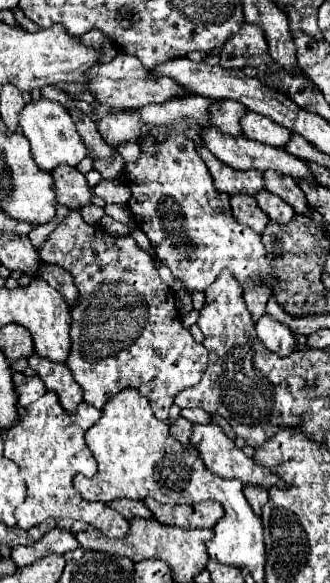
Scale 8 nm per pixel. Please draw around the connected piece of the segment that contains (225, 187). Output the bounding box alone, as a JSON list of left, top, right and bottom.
[198,145,264,195]

